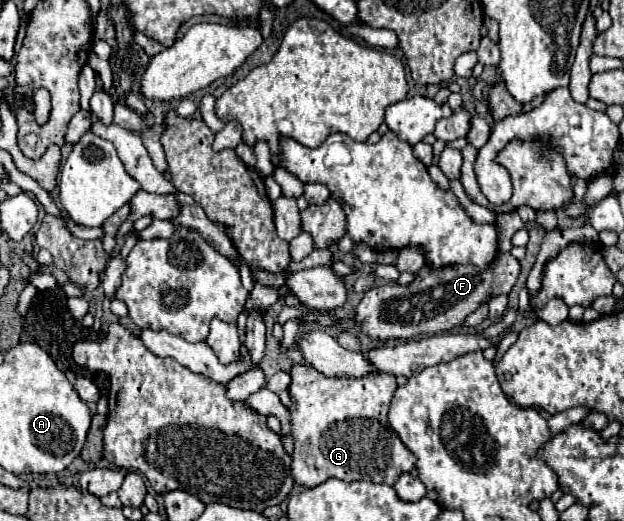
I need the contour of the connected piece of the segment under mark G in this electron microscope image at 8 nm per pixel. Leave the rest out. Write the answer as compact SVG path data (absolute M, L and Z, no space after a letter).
M293 366L289 398L291 406L287 408L291 414L291 435L294 450L291 455L291 475L297 484L313 488L323 484L327 478L339 480L371 480L371 482L387 482L395 484L399 474L411 472L415 466L415 456L403 446L395 430L387 426L387 412L393 392L397 388L395 378L387 374L369 374L365 378L327 378L319 374L311 366Z

